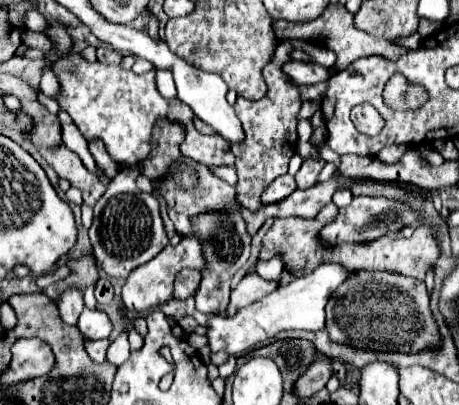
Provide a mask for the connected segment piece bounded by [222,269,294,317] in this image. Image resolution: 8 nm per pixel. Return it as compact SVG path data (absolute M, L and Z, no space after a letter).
M286 269L282 271L280 281L266 281L266 279L260 277L258 273L248 273L248 275L236 285L236 289L232 289L230 305L228 305L226 313L222 313L222 315L226 315L226 317L230 315L230 317L232 317L232 313L240 311L242 307L252 305L254 301L260 301L260 299L266 297L268 293L276 291L276 289L284 283L284 277L286 277L286 281L288 281L288 279L294 279L294 275L292 275L290 271L286 271Z

